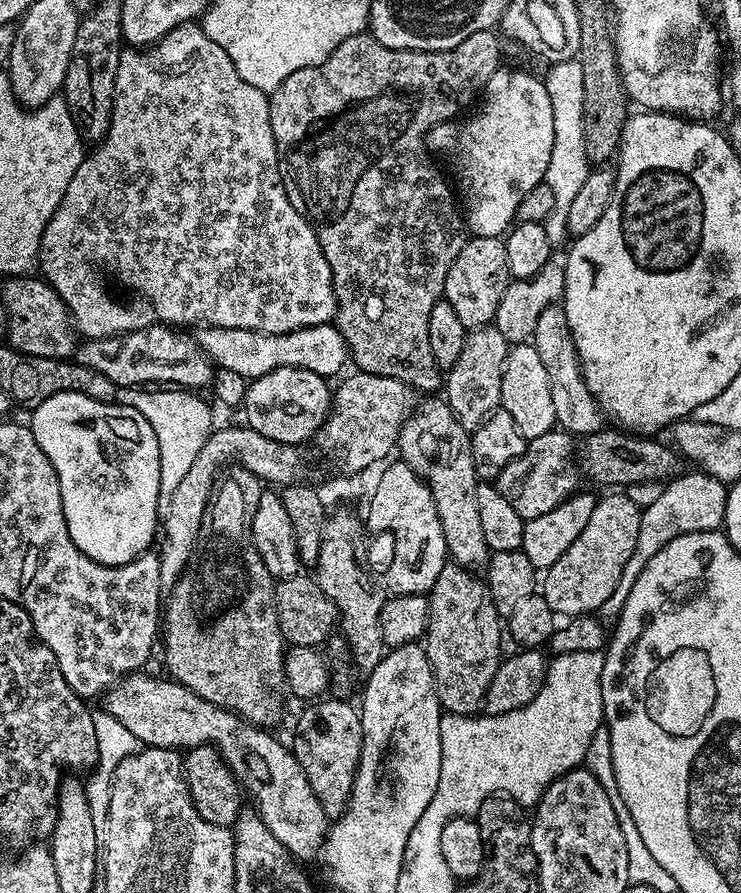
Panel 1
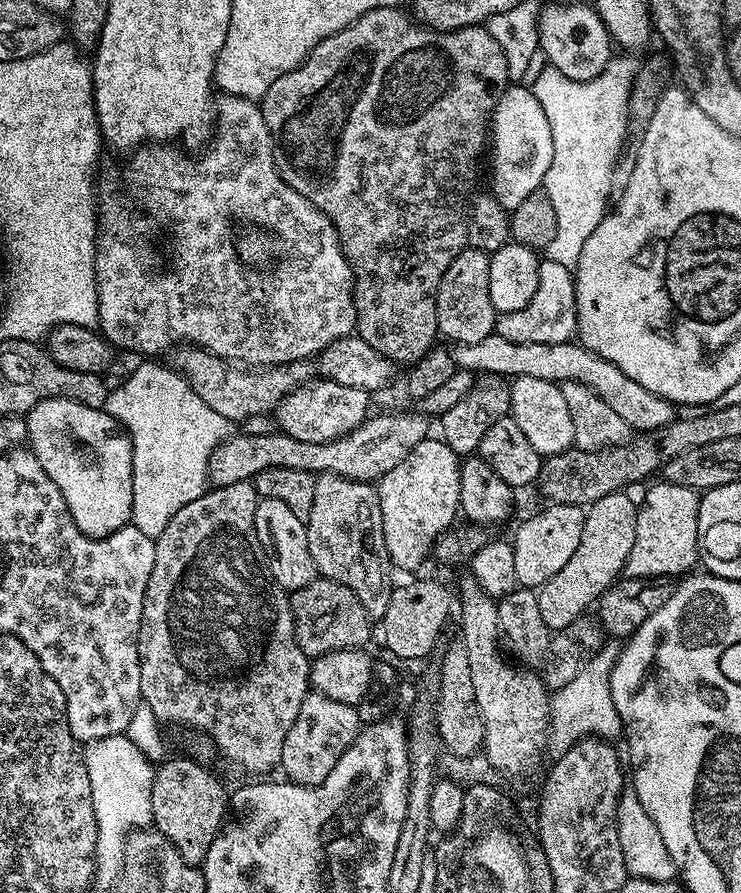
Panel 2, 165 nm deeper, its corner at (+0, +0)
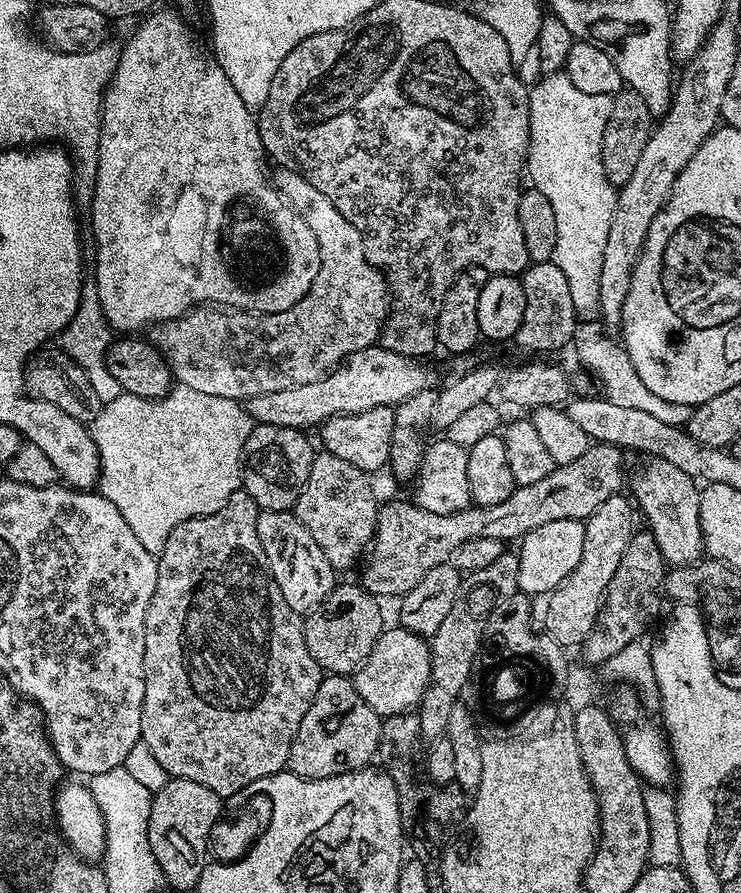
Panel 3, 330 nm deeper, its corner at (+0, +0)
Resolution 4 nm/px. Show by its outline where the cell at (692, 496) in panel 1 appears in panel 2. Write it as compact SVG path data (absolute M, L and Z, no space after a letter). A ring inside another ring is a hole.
M662 480L654 485L639 501L635 522L634 544L627 555L627 562L621 575L625 579L659 579L671 577L670 574L683 575L699 561L698 512L700 504L699 493L693 489L674 486L673 483Z

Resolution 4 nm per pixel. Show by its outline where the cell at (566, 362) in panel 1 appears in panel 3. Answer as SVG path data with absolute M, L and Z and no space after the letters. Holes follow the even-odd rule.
M648 458L645 461L645 464L633 476L631 473L631 499L639 511L640 508L644 511L644 516L648 519L647 527L654 534L665 561L672 566L694 564L701 559L704 552L704 539L702 538L702 526L700 525L701 489L696 488L697 481L693 477L687 476L682 470L678 470L678 466L659 458Z

